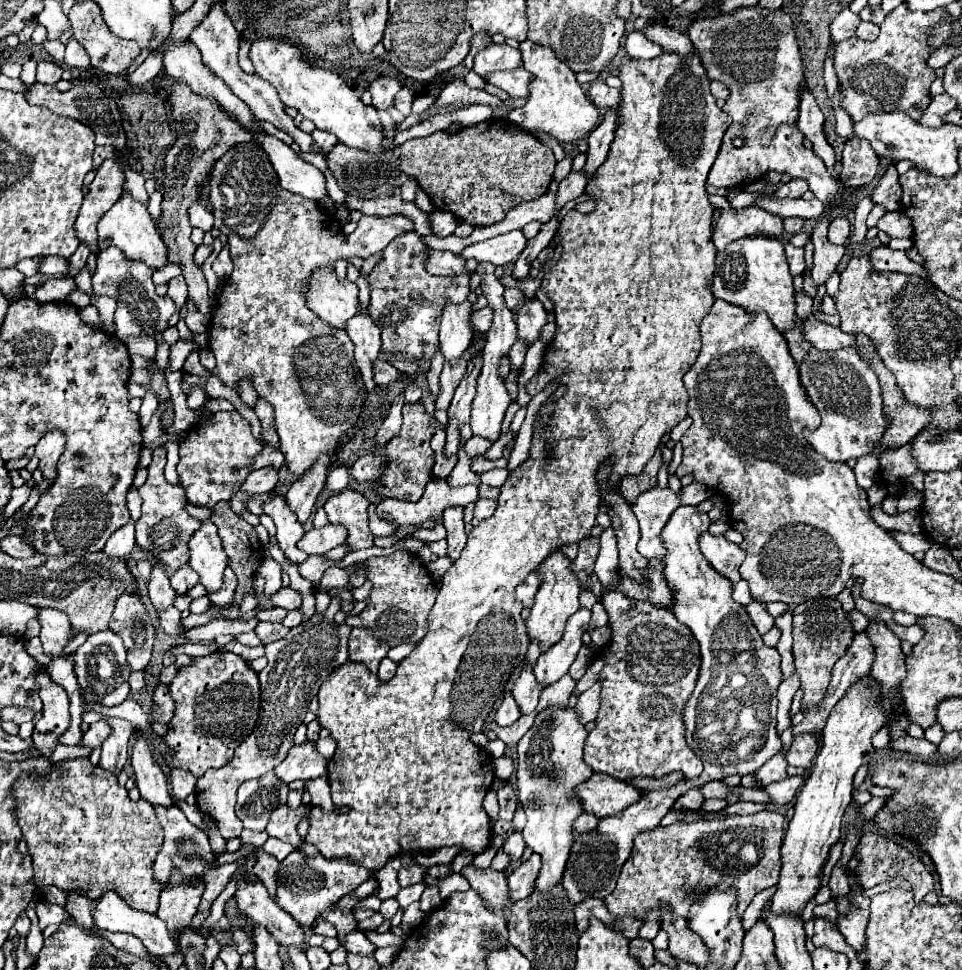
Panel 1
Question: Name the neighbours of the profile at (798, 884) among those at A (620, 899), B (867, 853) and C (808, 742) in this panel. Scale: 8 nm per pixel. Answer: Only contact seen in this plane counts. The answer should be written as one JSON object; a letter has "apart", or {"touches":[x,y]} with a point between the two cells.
{"A":{"touches":[780,859]},"B":"apart","C":{"touches":[814,759]}}

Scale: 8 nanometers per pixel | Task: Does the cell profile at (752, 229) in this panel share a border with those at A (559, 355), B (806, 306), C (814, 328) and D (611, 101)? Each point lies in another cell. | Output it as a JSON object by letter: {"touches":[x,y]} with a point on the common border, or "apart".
{"A":{"touches":[712,241]},"B":"apart","C":"apart","D":"apart"}

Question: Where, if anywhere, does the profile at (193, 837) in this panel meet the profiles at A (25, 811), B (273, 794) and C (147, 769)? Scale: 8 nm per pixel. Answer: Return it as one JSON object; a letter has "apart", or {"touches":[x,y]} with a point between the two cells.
{"A":{"touches":[160,846]},"B":"apart","C":{"touches":[163,805]}}

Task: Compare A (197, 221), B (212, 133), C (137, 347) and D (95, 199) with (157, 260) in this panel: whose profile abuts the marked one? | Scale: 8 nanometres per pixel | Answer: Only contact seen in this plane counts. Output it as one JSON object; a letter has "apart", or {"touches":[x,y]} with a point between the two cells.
{"A":"apart","B":{"touches":[164,241]},"C":"apart","D":{"touches":[100,220]}}

